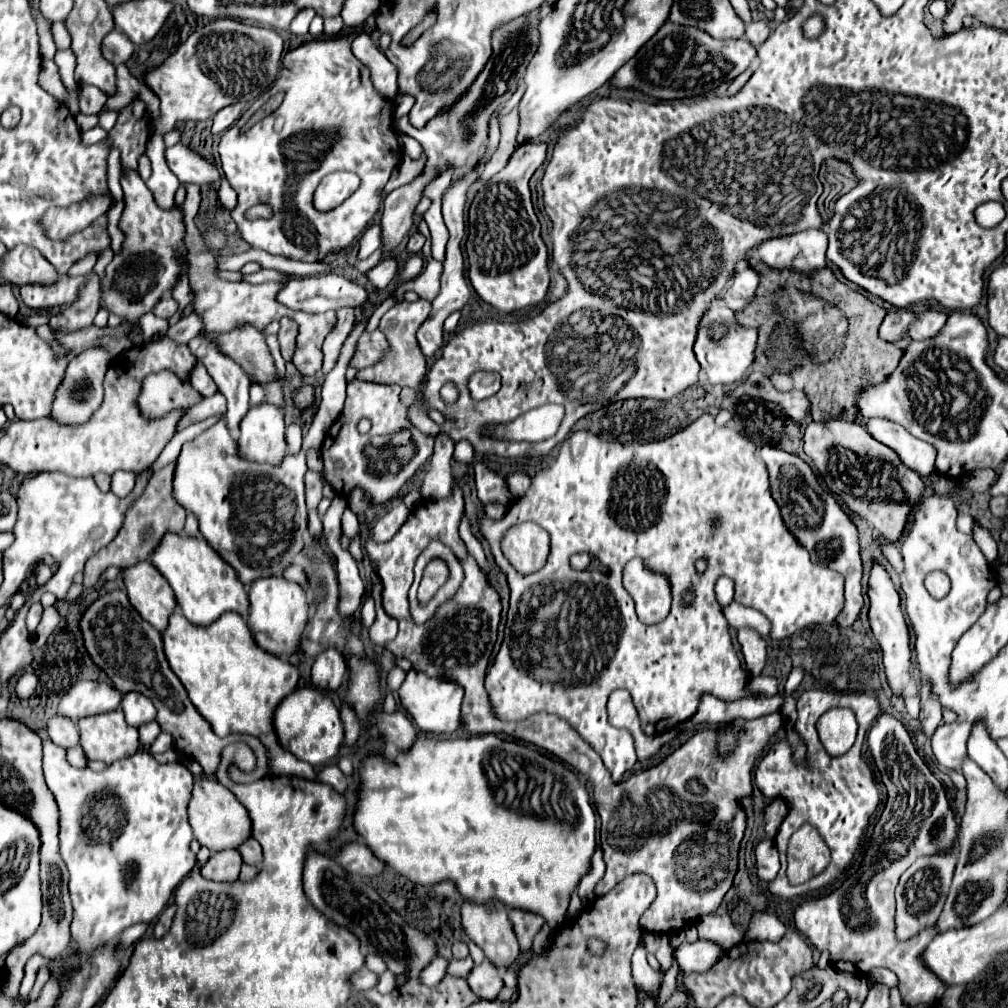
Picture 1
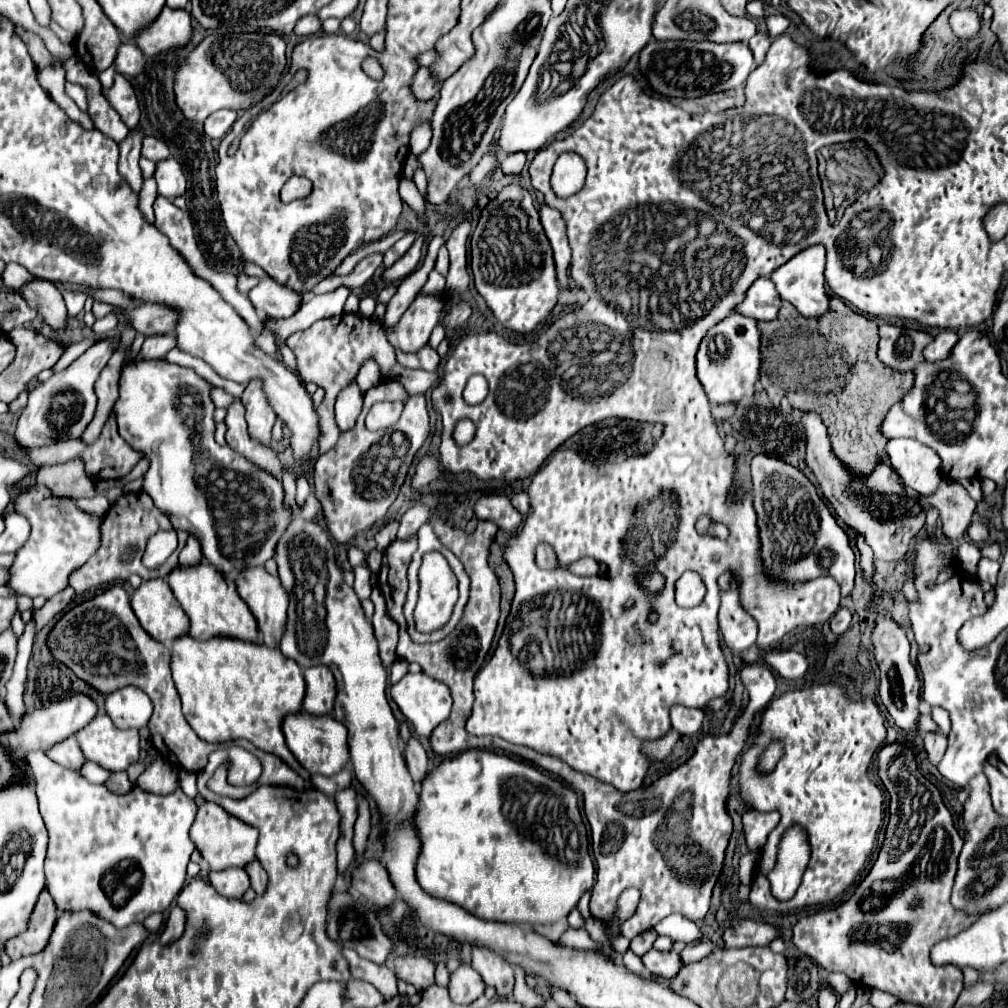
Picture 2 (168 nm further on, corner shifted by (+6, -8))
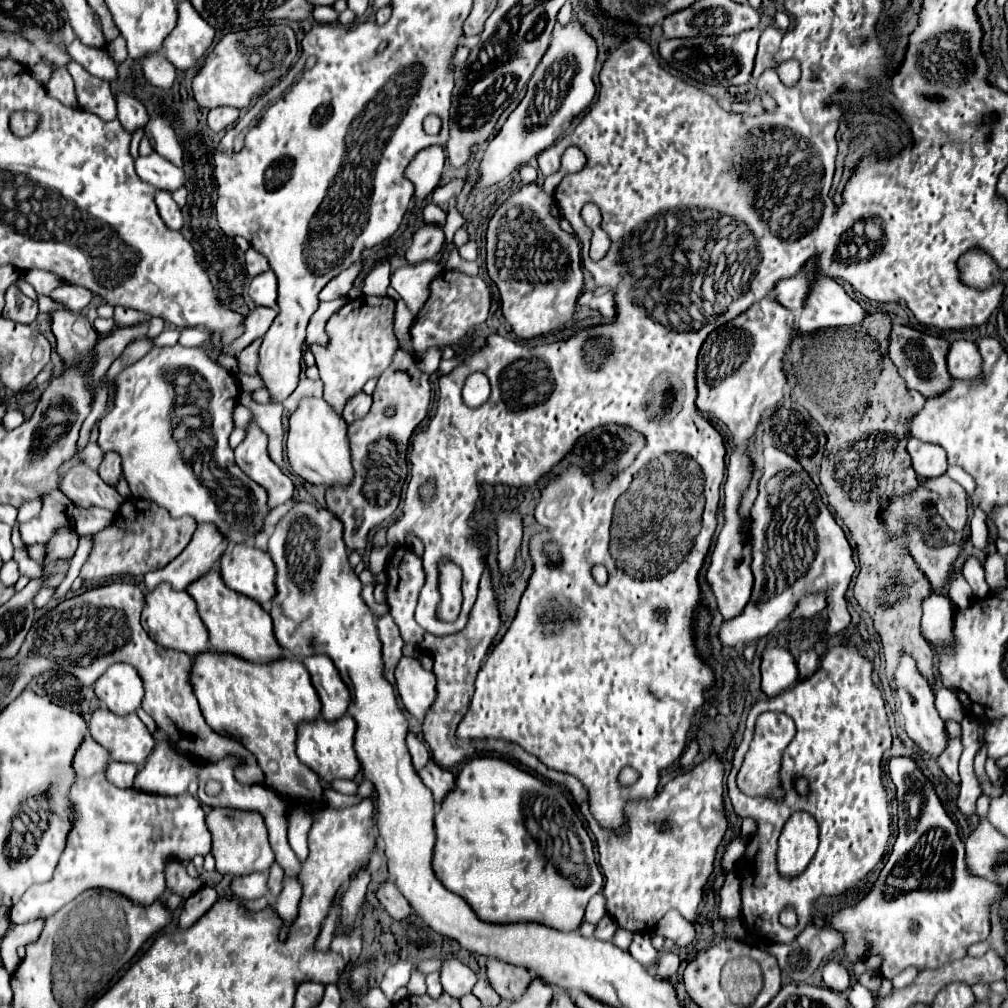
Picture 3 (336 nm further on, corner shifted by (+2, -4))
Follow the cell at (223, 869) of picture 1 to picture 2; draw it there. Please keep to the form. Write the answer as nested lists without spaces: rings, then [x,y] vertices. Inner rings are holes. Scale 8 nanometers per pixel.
[[[227,868],[209,874],[211,886],[225,898],[243,898],[243,894],[251,888],[249,876],[243,868]]]

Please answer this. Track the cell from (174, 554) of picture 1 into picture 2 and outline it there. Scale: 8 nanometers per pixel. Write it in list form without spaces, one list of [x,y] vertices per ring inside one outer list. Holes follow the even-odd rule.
[[[199,562],[197,566],[175,568],[169,574],[169,586],[179,604],[183,606],[185,614],[191,618],[189,636],[193,636],[195,640],[211,640],[217,636],[233,636],[245,642],[259,640],[257,620],[253,618],[253,612],[249,610],[249,606],[245,606],[245,602],[237,594],[235,584],[227,580],[221,572],[217,572],[213,564]]]

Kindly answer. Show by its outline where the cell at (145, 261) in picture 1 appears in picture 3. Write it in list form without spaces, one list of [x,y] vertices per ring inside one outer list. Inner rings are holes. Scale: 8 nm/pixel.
[[[119,94],[117,96],[117,120],[121,122],[125,132],[135,134],[135,130],[147,126],[149,114],[139,100],[135,100],[127,94]]]

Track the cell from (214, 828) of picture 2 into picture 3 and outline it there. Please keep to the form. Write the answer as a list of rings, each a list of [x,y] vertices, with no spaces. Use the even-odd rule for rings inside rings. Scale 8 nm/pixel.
[[[211,808],[207,812],[207,828],[211,832],[211,854],[221,874],[245,876],[251,872],[267,872],[275,862],[275,854],[269,848],[267,828],[261,814],[233,808]]]

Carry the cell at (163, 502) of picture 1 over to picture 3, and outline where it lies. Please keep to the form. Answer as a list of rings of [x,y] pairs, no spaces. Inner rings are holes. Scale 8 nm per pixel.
[[[127,498],[117,510],[115,520],[93,536],[93,548],[81,568],[83,580],[99,580],[107,576],[131,574],[143,576],[165,568],[189,544],[197,522],[193,518],[171,518],[165,508],[145,498]]]

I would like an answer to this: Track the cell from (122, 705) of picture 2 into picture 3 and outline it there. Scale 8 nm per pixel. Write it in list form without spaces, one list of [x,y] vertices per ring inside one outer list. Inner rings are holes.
[[[113,664],[97,682],[95,682],[97,698],[117,716],[133,714],[141,708],[145,690],[143,680],[139,678],[133,666]]]

